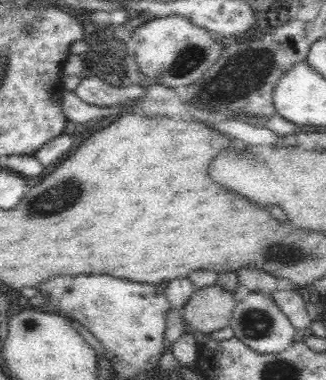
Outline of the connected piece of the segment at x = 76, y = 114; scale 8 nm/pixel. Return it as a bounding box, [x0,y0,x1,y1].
[61,90,128,123]

